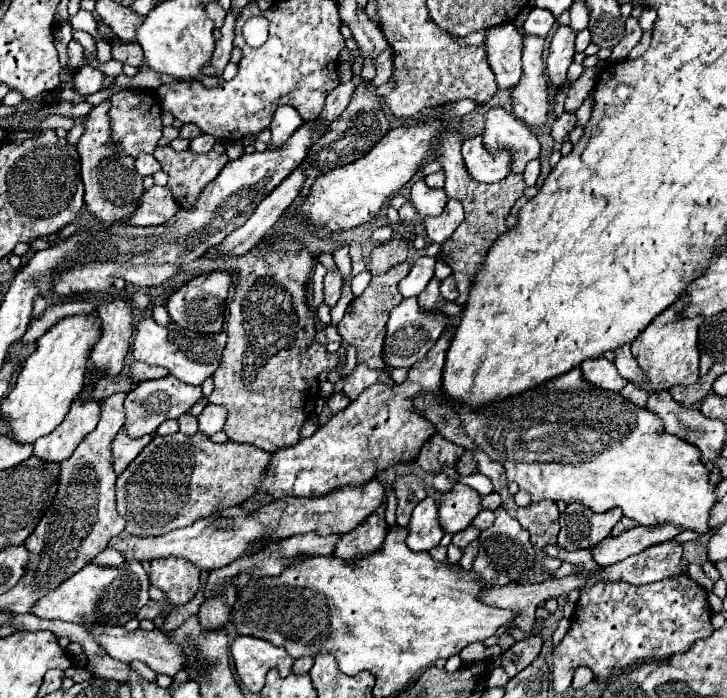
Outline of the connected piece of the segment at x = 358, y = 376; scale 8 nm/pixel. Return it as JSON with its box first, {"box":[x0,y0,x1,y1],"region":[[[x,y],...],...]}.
{"box":[342,362,394,400],"region":[[[358,362],[356,368],[348,376],[344,376],[342,380],[344,380],[344,394],[348,394],[350,400],[356,400],[358,394],[364,388],[368,388],[368,386],[372,386],[376,382],[382,382],[382,384],[388,384],[388,386],[394,384],[388,370],[374,370],[370,366],[362,364],[362,362]]]}

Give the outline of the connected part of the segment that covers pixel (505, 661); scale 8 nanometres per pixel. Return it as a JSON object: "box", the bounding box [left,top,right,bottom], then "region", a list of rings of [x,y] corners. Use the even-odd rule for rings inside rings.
{"box":[502,636,542,676],"region":[[[530,636],[522,642],[516,642],[502,654],[502,670],[508,676],[516,676],[520,670],[534,662],[534,658],[540,654],[540,648],[542,648],[540,636]]]}

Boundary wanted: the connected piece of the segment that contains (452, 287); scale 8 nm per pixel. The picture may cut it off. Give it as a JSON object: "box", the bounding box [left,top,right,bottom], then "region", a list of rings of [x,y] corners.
{"box":[440,276,458,300],"region":[[[452,276],[446,278],[446,280],[442,280],[442,284],[440,284],[440,294],[442,294],[442,298],[446,298],[446,300],[454,300],[454,298],[458,296],[458,290],[456,290],[456,284],[454,284],[454,278],[452,278]]]}

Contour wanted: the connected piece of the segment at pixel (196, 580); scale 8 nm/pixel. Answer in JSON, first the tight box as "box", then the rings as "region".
{"box":[150,560,200,604],"region":[[[154,560],[154,566],[150,570],[150,584],[160,588],[176,604],[190,602],[200,588],[200,570],[188,560]]]}

